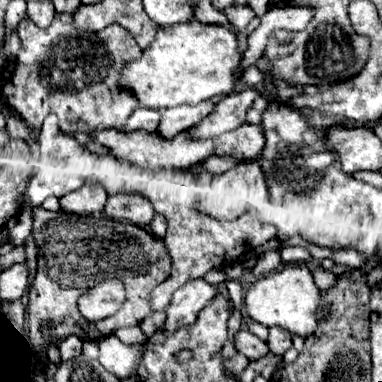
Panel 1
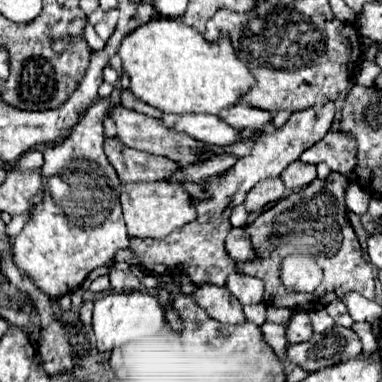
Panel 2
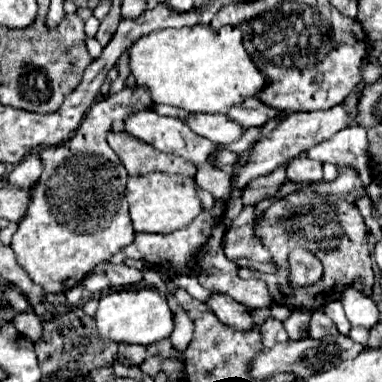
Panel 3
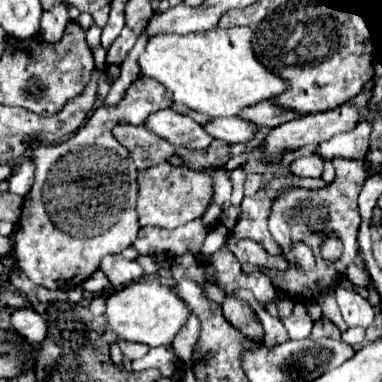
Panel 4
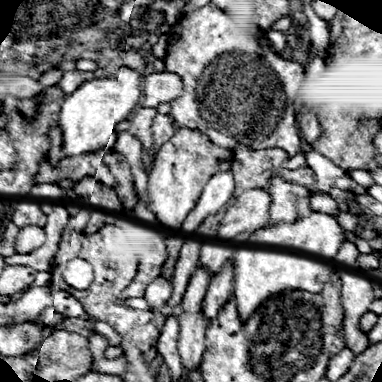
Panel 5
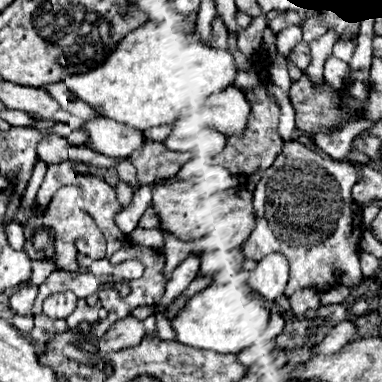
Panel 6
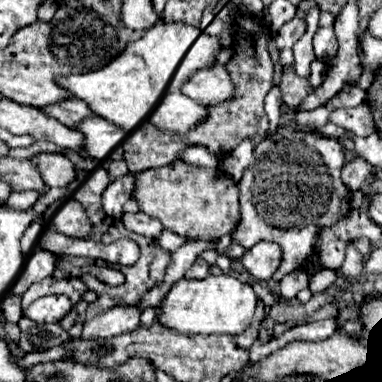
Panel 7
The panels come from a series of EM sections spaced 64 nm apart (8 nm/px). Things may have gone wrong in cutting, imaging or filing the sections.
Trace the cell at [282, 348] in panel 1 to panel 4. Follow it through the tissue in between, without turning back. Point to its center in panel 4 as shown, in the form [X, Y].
[133, 352]

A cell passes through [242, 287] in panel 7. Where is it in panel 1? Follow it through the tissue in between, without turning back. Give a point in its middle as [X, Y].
[290, 299]

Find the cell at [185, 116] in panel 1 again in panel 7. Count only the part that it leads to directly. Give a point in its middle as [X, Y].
[105, 143]

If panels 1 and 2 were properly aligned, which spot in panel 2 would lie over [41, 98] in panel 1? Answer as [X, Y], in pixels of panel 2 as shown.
[319, 62]

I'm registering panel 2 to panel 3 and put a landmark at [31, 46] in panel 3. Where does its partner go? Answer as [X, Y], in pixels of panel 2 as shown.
[39, 45]

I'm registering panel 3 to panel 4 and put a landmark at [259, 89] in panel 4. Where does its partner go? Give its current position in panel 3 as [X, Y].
[259, 86]

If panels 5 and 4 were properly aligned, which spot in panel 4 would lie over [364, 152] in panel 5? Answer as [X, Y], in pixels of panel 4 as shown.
[69, 56]

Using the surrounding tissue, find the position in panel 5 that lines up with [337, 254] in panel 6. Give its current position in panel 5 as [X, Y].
[215, 35]

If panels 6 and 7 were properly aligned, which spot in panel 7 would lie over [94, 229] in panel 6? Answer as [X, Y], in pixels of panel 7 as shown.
[84, 211]

